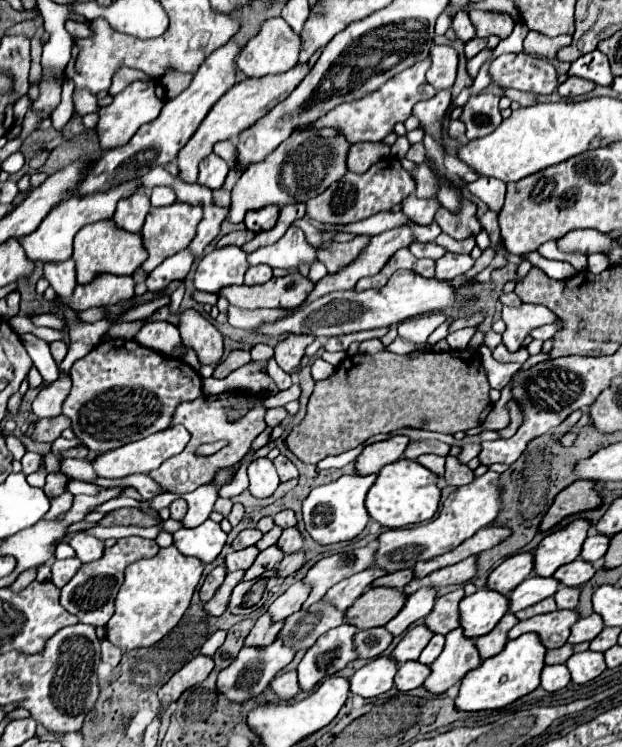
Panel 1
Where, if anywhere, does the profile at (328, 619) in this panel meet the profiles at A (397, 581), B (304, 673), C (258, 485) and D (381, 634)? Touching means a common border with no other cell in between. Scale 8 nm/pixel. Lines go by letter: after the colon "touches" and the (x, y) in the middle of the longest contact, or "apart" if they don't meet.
A: apart
B: touches (326, 632)
C: apart
D: apart

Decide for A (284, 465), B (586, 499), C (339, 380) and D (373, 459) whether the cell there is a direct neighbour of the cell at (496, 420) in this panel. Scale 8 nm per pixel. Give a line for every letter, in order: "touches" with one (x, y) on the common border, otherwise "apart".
A: apart
B: apart
C: touches (488, 414)
D: apart

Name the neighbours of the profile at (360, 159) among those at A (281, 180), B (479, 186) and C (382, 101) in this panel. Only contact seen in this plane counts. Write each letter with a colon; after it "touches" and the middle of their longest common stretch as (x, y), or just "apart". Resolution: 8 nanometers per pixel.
A: touches (347, 158)
B: apart
C: touches (367, 140)

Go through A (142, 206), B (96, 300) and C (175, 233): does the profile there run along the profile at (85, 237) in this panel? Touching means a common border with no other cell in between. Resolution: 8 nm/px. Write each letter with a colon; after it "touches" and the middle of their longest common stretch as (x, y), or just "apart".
A: touches (122, 228)
B: touches (105, 273)
C: touches (144, 249)

